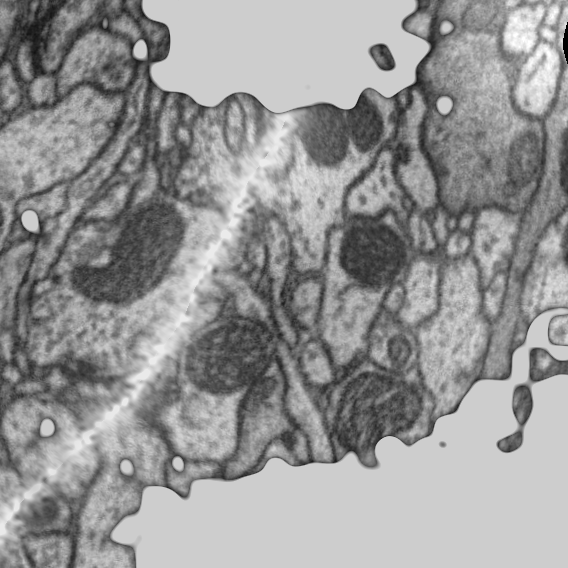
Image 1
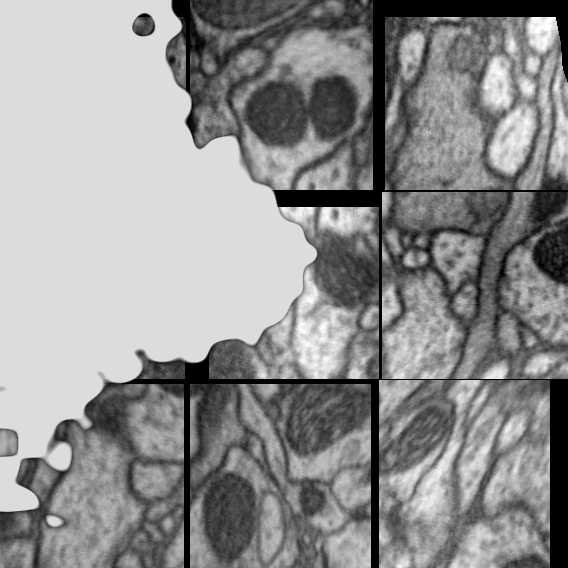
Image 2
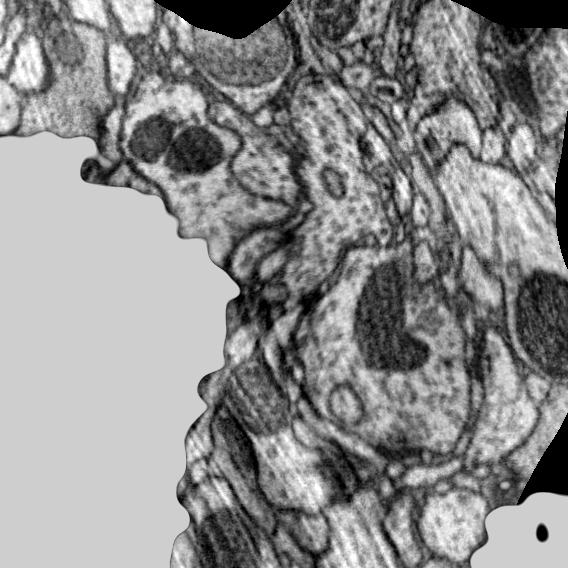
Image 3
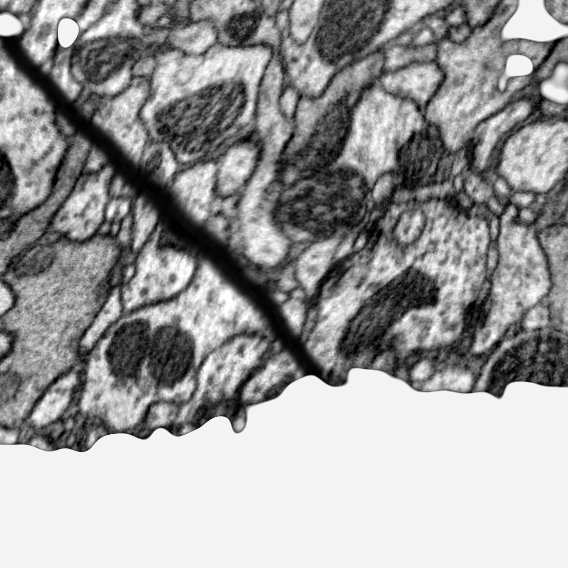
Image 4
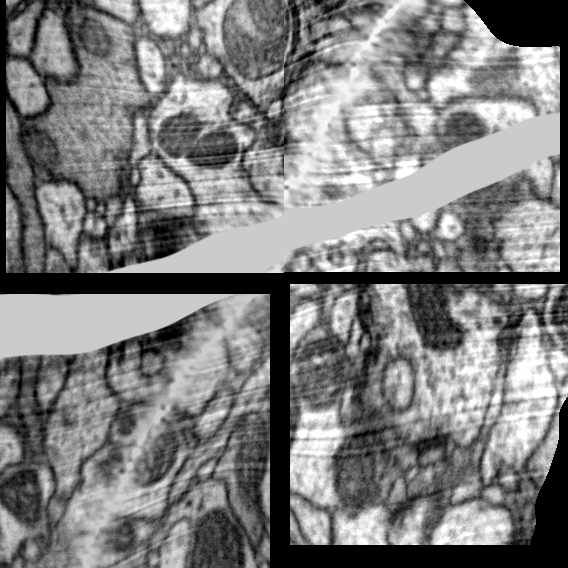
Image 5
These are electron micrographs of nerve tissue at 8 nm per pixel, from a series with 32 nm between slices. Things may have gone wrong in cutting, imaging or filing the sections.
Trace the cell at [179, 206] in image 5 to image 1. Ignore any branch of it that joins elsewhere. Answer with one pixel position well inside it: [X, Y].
[378, 190]

